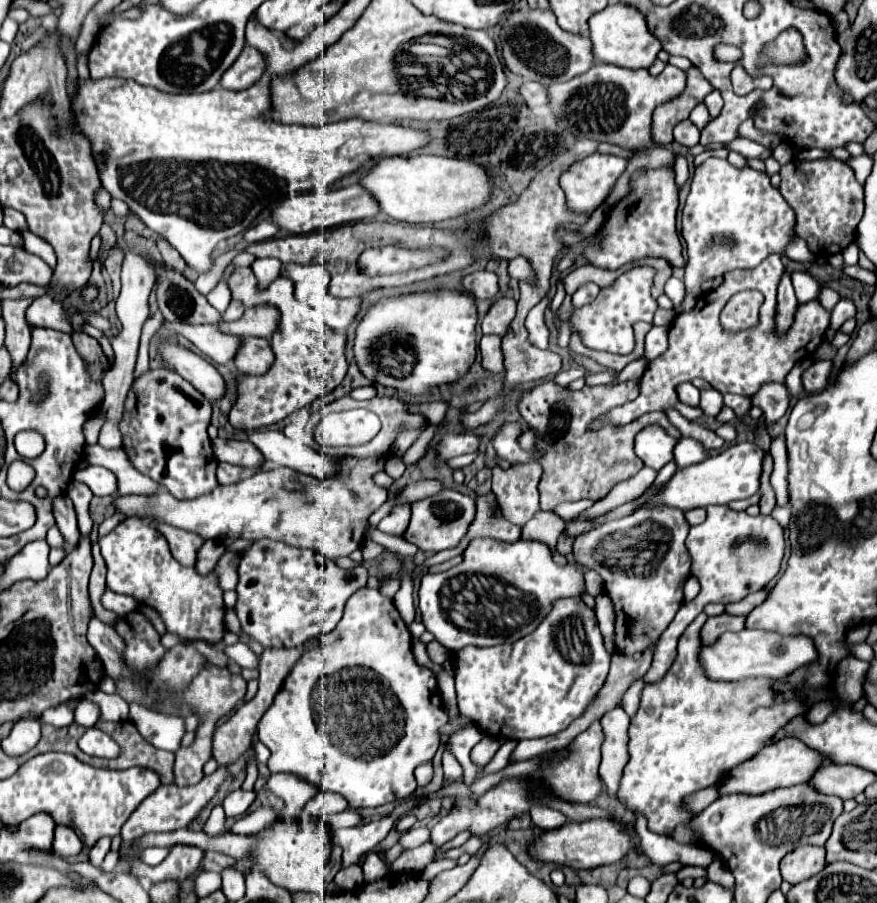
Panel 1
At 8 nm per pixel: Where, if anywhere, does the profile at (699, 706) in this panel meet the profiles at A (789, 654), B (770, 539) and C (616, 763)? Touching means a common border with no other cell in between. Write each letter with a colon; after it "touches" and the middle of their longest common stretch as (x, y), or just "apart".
A: touches (725, 680)
B: touches (676, 650)
C: touches (627, 757)

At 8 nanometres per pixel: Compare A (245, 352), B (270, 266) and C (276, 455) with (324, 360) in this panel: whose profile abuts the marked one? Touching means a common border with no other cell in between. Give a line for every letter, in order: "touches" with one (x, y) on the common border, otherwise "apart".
A: touches (268, 369)
B: touches (257, 280)
C: touches (260, 428)

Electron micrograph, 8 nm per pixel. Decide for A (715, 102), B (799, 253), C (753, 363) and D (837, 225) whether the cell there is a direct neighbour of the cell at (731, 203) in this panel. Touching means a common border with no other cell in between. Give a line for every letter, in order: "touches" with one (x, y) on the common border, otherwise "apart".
A: apart
B: touches (788, 244)
C: touches (755, 266)
D: touches (791, 207)

